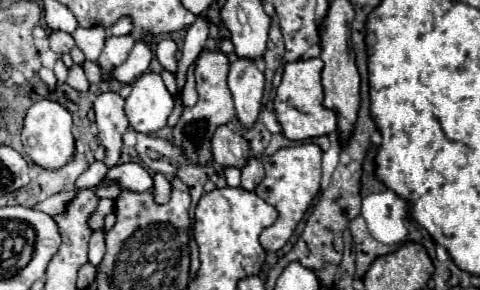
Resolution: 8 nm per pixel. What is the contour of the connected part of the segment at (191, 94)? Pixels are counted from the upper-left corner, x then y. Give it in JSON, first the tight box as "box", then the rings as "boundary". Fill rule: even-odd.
{"box":[182,62,198,107],"boundary":[[[193,62],[186,74],[186,83],[182,91],[182,101],[185,107],[192,107],[198,101],[198,94],[195,87],[194,75],[195,63]]]}

